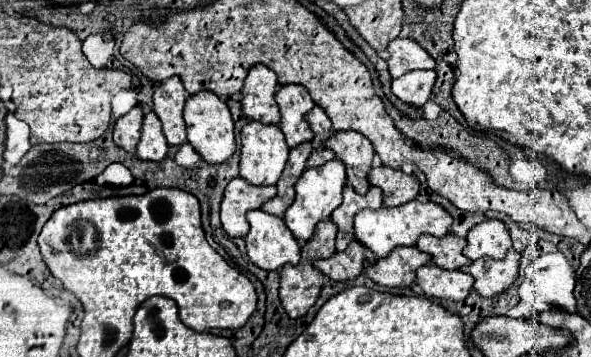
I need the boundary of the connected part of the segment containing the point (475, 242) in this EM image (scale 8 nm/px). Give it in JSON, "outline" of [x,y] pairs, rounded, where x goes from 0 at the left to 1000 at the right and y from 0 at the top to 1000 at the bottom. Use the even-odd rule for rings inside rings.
{"outline":[[[821,613],[790,653],[790,692],[783,697],[783,714],[797,731],[821,714],[834,725],[851,725],[861,692],[865,664],[854,625],[844,613]]]}

